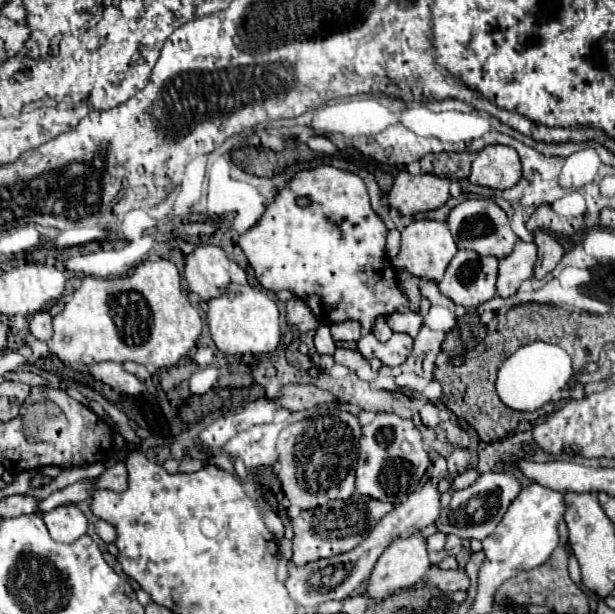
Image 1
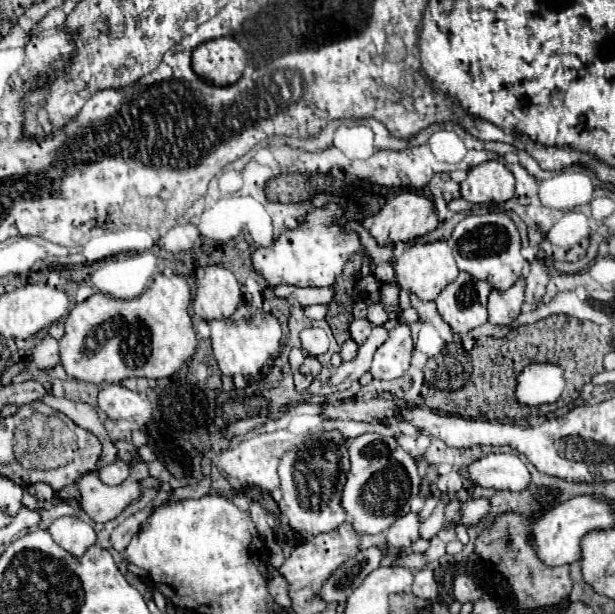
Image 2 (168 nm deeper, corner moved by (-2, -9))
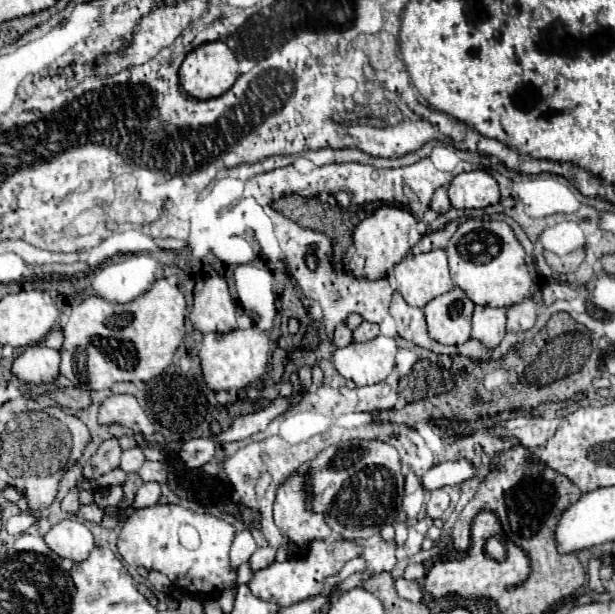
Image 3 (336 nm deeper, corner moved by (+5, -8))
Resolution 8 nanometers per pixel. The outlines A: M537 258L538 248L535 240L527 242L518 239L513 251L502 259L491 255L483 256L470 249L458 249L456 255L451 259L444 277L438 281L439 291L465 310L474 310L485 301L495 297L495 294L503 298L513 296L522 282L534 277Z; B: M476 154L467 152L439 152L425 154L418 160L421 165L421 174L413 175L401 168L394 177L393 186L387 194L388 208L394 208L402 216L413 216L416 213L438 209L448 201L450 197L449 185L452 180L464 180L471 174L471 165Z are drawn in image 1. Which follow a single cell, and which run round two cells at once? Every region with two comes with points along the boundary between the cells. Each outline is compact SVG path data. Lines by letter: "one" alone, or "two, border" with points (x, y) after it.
A: two, border (499, 259), (495, 281), (497, 293)
B: two, border (422, 172), (441, 174), (451, 180)

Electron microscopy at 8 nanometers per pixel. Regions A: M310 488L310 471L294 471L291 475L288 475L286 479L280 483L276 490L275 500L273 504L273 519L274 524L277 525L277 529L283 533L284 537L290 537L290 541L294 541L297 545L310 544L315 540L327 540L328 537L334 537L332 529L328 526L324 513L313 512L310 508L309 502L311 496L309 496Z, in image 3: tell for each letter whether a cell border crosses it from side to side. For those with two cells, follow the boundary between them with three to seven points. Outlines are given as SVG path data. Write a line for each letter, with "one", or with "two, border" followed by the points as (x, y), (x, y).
A: one

